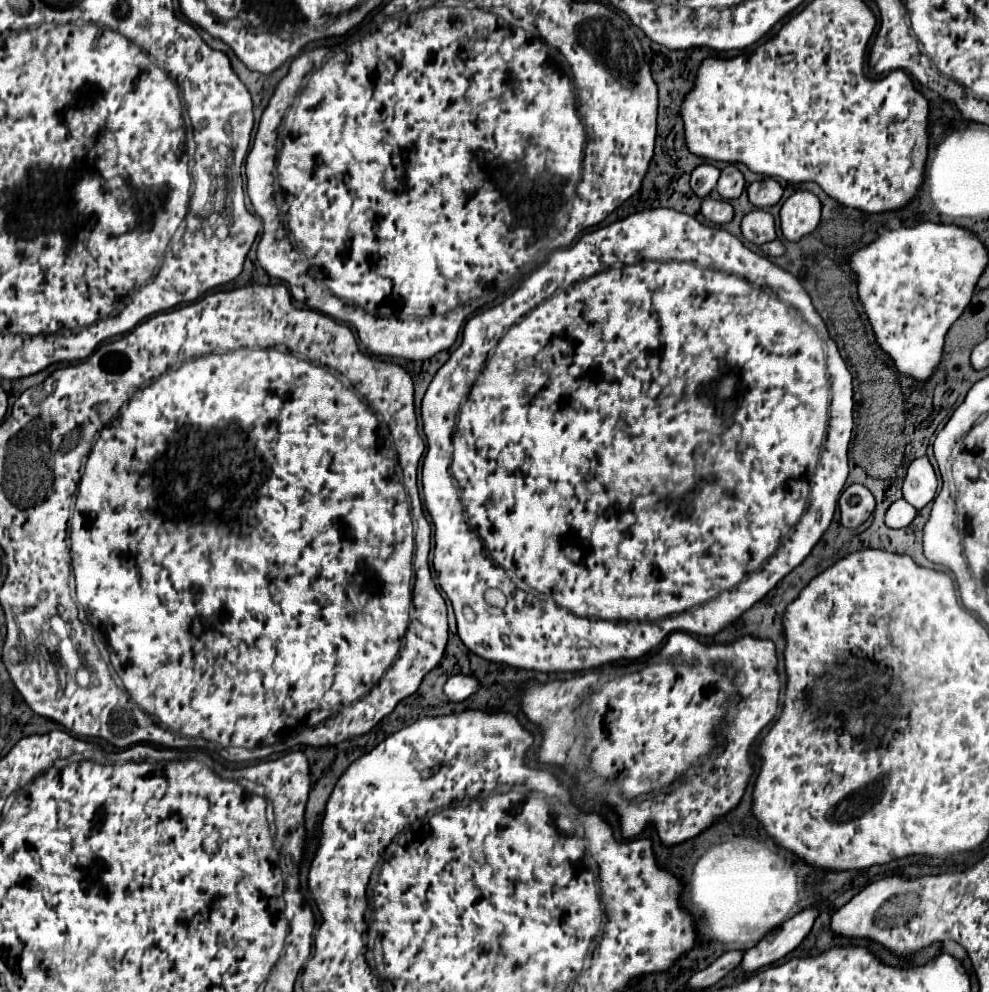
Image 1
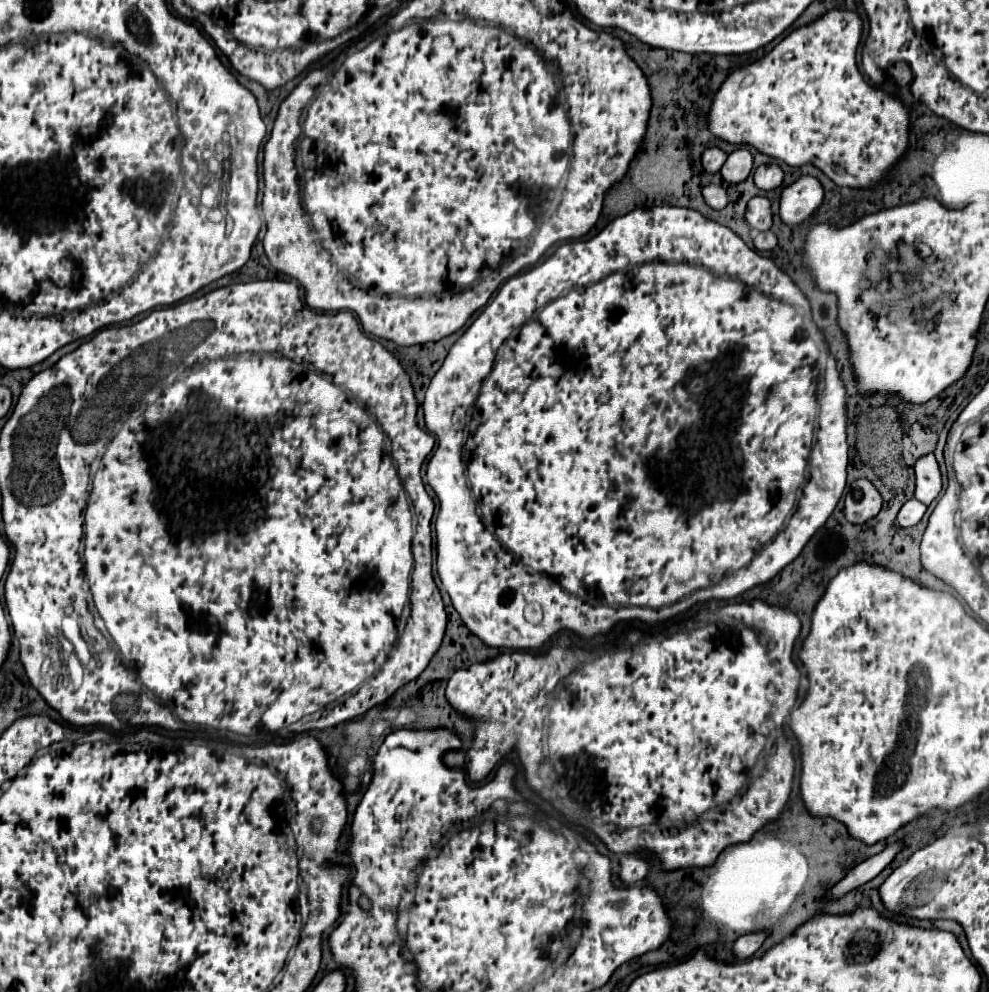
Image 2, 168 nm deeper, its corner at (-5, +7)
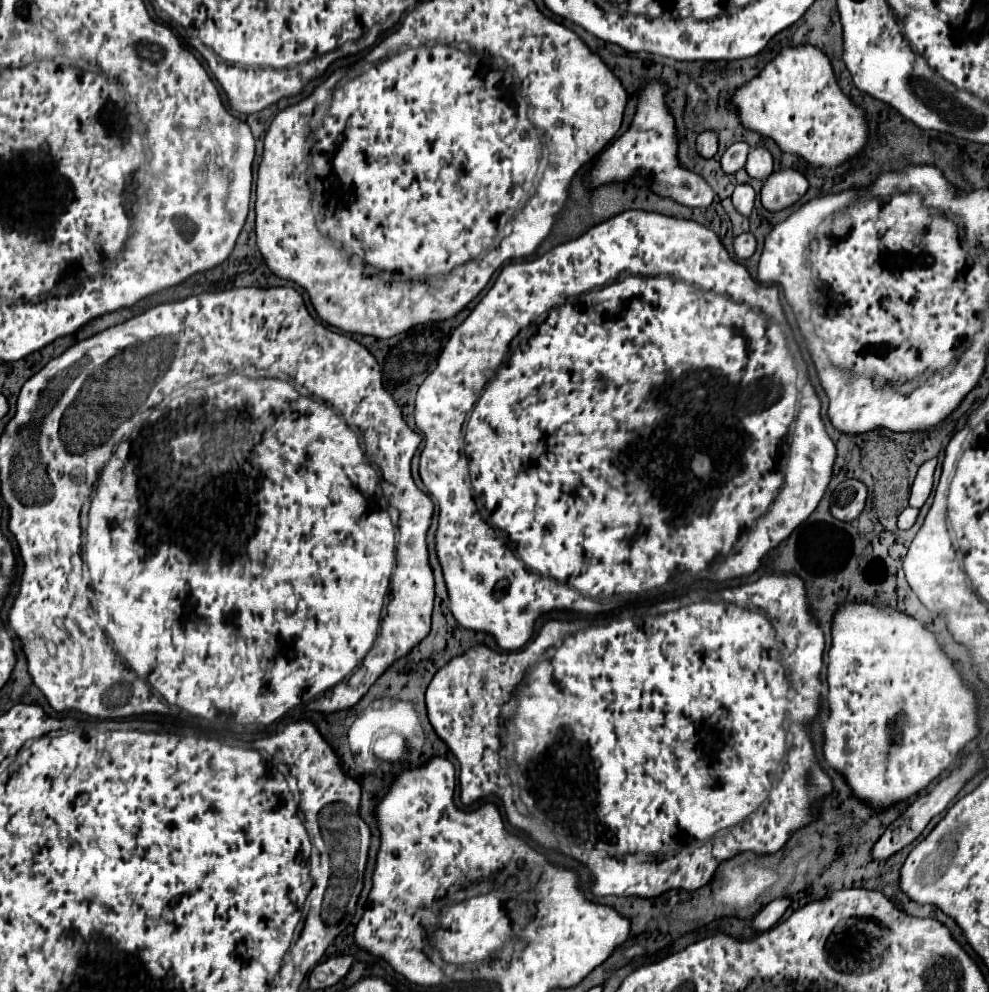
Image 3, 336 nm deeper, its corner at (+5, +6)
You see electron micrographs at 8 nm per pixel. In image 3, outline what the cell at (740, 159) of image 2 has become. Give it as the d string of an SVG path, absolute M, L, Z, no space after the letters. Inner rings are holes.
M736 142L732 144L720 158L720 166L724 174L736 174L740 168L744 168L746 164L746 156L748 156L748 144L746 142Z

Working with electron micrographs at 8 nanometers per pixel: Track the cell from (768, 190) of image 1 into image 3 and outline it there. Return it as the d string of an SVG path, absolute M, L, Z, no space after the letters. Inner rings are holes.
M756 148L750 150L748 154L748 162L746 162L746 172L750 178L756 180L766 180L772 174L772 156L766 148Z

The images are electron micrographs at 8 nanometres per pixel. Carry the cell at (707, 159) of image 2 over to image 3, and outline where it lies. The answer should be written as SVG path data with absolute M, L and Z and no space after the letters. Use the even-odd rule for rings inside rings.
M702 132L696 140L696 148L698 148L698 154L702 158L714 158L714 154L718 152L718 138L714 132Z

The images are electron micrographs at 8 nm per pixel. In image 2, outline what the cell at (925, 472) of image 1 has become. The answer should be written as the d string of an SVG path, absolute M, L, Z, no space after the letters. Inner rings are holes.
M932 453L920 457L914 465L914 471L916 471L916 495L914 497L922 501L924 505L930 505L942 489L942 479L940 479L936 457Z

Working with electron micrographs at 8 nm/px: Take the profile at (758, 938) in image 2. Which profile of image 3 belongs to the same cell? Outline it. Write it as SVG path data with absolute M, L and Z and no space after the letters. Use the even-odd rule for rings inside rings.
M780 898L780 900L770 902L770 904L766 906L766 910L762 910L762 912L754 918L752 930L756 930L756 932L766 932L766 930L770 930L770 928L780 920L780 916L786 912L788 906L790 906L790 900L788 900L788 898Z

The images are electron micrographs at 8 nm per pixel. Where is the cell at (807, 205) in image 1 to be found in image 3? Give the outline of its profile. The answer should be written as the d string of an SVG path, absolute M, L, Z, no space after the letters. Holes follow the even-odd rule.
M780 170L764 180L762 206L770 212L780 212L796 204L808 190L808 180L798 170Z

